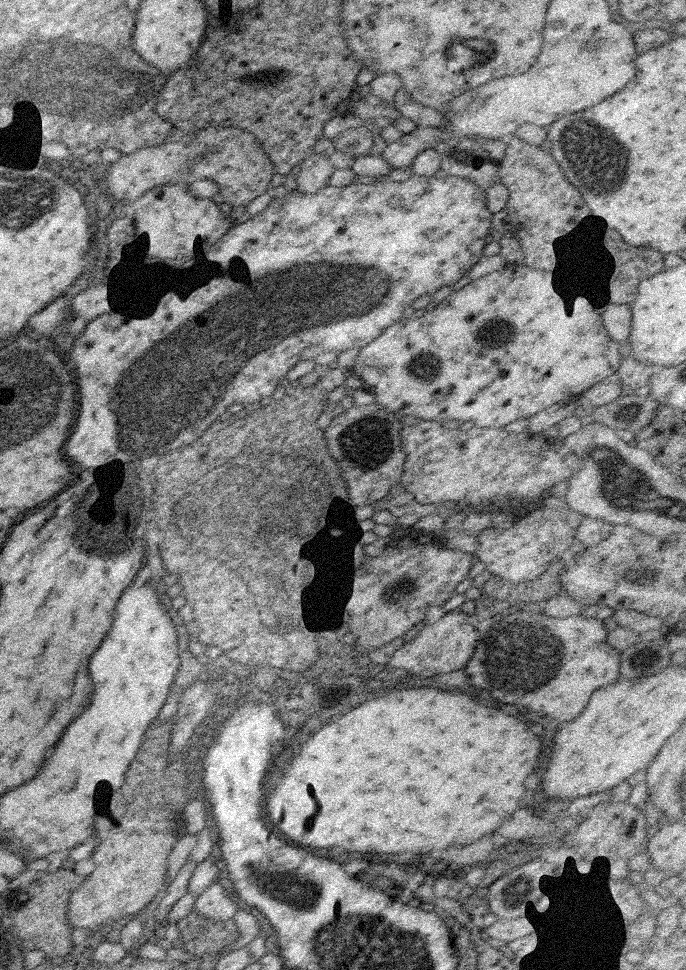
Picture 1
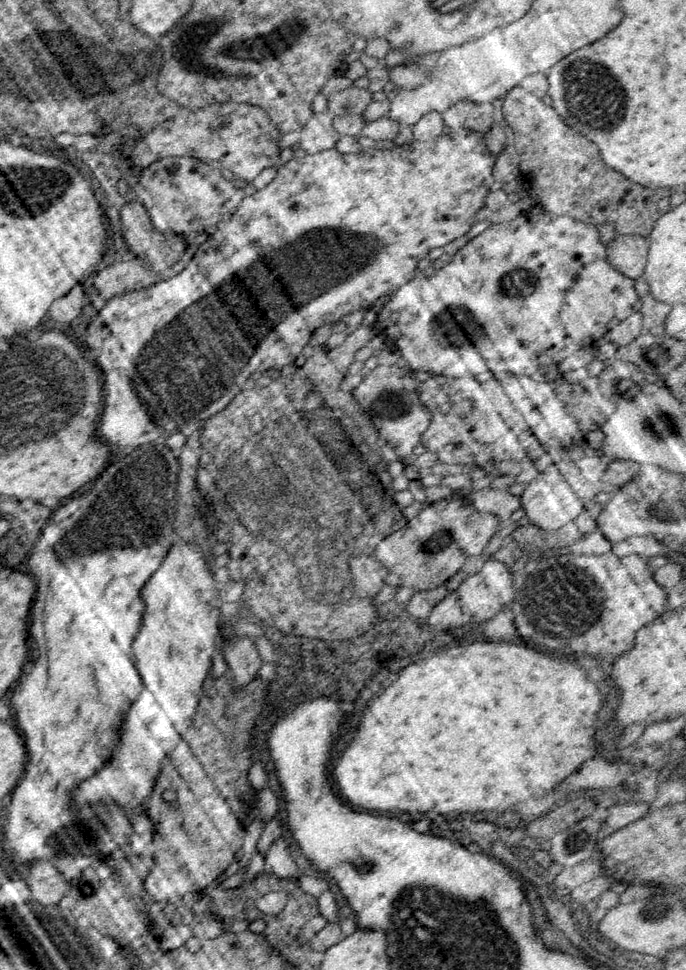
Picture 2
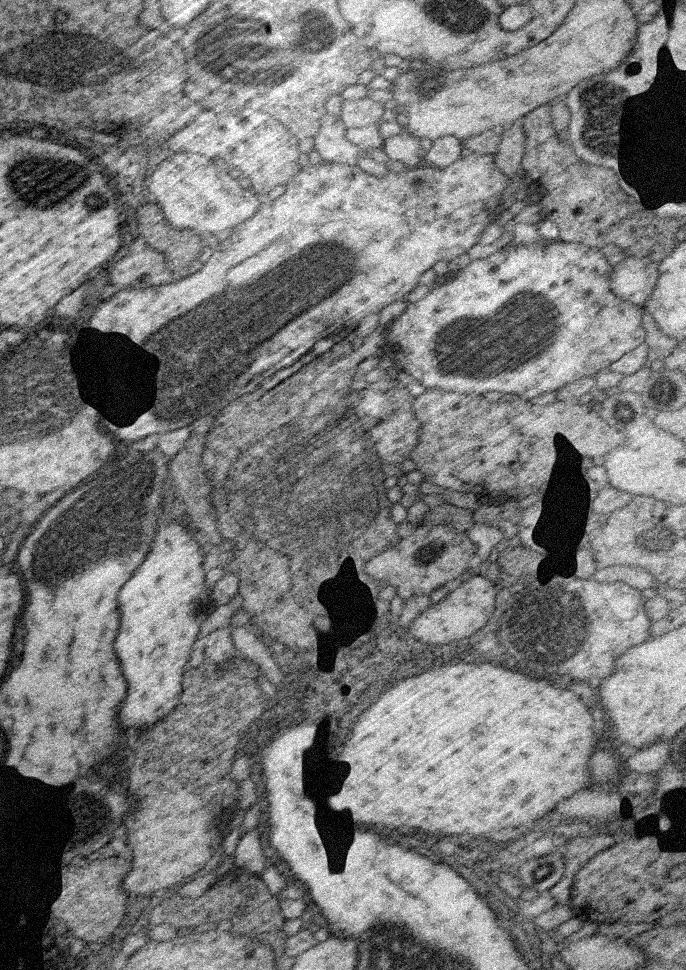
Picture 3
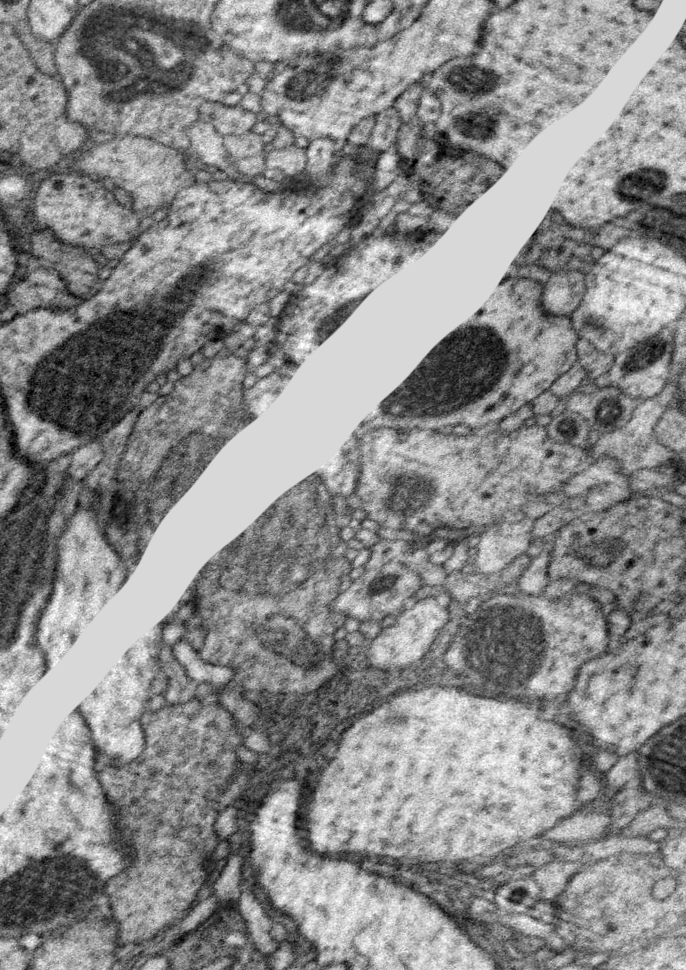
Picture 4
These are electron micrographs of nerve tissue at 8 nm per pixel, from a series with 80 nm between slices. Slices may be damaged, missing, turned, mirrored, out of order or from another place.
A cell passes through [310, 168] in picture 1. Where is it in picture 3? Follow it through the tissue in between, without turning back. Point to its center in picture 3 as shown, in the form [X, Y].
[329, 140]

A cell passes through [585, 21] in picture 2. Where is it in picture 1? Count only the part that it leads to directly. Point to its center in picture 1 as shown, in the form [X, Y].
[585, 56]

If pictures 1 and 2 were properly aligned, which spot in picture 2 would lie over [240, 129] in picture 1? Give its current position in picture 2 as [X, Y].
[231, 103]

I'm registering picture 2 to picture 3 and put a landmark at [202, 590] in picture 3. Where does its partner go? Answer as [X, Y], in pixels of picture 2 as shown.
[223, 584]

